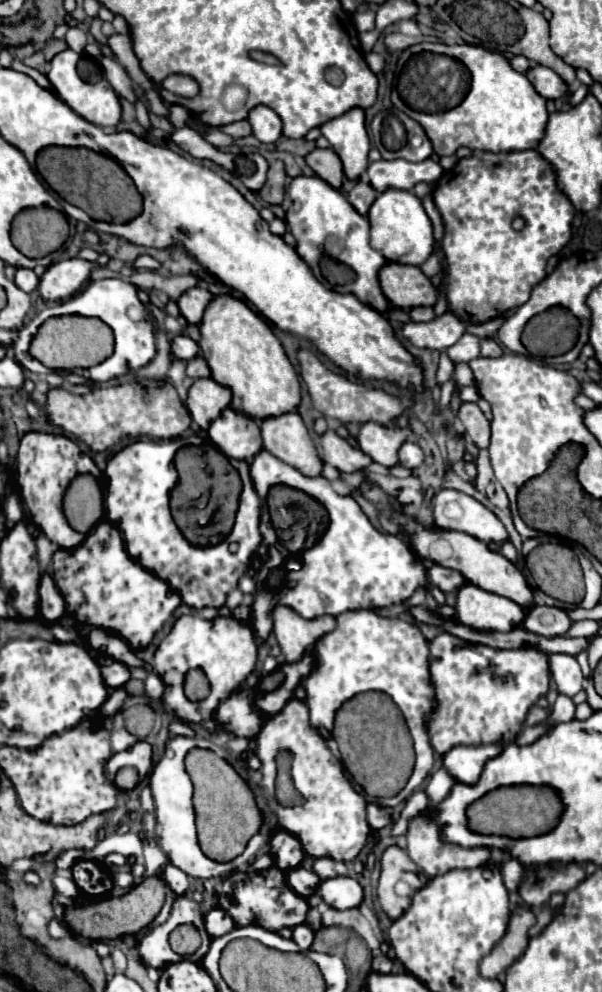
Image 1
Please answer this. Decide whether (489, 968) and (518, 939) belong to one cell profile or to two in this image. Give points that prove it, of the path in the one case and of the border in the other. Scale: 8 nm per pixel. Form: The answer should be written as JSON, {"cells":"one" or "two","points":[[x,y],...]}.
{"cells":"one","points":[[507,958]]}

